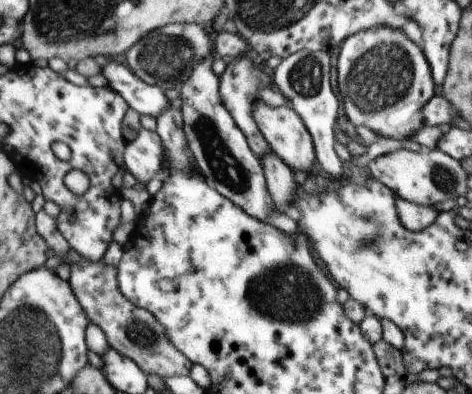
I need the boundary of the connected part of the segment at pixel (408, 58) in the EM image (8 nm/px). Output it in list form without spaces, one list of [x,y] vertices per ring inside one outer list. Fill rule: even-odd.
[[[386,24],[350,35],[337,54],[336,86],[344,101],[343,117],[354,126],[368,127],[378,137],[401,141],[425,125],[423,108],[432,97],[429,63],[402,29]]]

